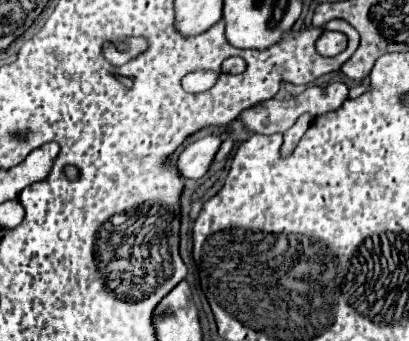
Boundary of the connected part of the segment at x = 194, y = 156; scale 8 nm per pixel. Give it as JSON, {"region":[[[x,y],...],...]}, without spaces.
{"region":[[[204,136],[192,144],[186,144],[176,162],[180,174],[192,180],[202,178],[210,170],[220,144],[222,140],[218,136]]]}

